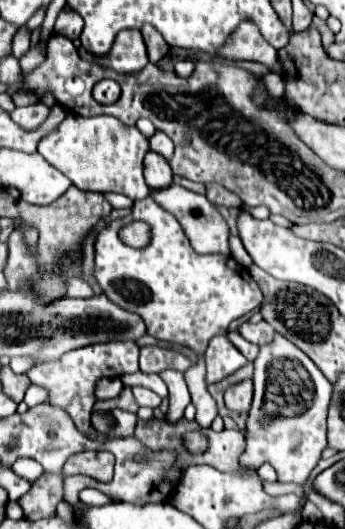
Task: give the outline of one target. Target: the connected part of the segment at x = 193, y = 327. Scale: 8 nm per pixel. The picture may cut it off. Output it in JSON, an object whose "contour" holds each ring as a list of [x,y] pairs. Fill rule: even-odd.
{"contour":[[[145,198],[133,204],[133,212],[129,216],[117,218],[99,230],[95,240],[93,276],[109,300],[119,304],[123,310],[135,314],[139,312],[147,324],[147,332],[153,338],[187,346],[197,354],[199,362],[195,368],[185,372],[185,380],[197,408],[195,420],[201,424],[201,428],[209,428],[217,416],[217,404],[207,392],[203,354],[213,336],[227,334],[233,320],[261,306],[263,294],[251,280],[249,270],[237,264],[231,256],[197,254],[191,248],[181,224],[151,198]],[[133,220],[143,220],[151,226],[153,238],[147,248],[137,250],[119,240],[119,230]]]}

